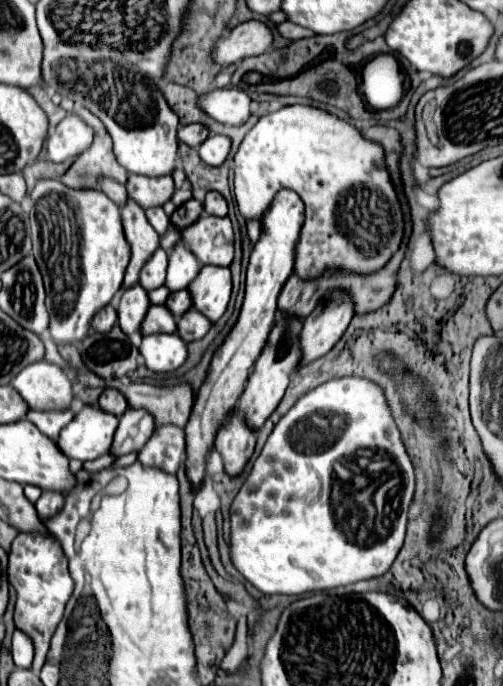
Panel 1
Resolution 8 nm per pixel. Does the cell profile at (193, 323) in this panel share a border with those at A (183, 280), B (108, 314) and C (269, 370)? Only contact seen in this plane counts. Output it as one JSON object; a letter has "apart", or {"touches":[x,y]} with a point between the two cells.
{"A":"apart","B":"apart","C":"apart"}

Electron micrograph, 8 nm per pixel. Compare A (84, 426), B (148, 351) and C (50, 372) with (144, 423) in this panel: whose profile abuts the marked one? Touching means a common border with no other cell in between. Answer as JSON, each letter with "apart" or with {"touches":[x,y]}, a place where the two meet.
{"A":{"touches":[114,434]},"B":"apart","C":"apart"}

